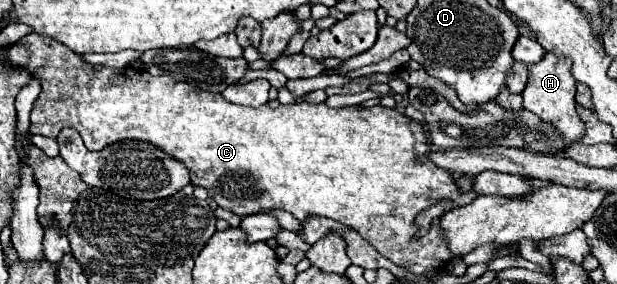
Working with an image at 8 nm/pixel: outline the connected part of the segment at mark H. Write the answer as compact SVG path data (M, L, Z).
M547 52L541 62L529 66L529 82L523 90L523 108L539 116L541 122L551 124L567 142L581 142L585 136L585 126L575 110L575 86L577 82L571 74L571 60Z

